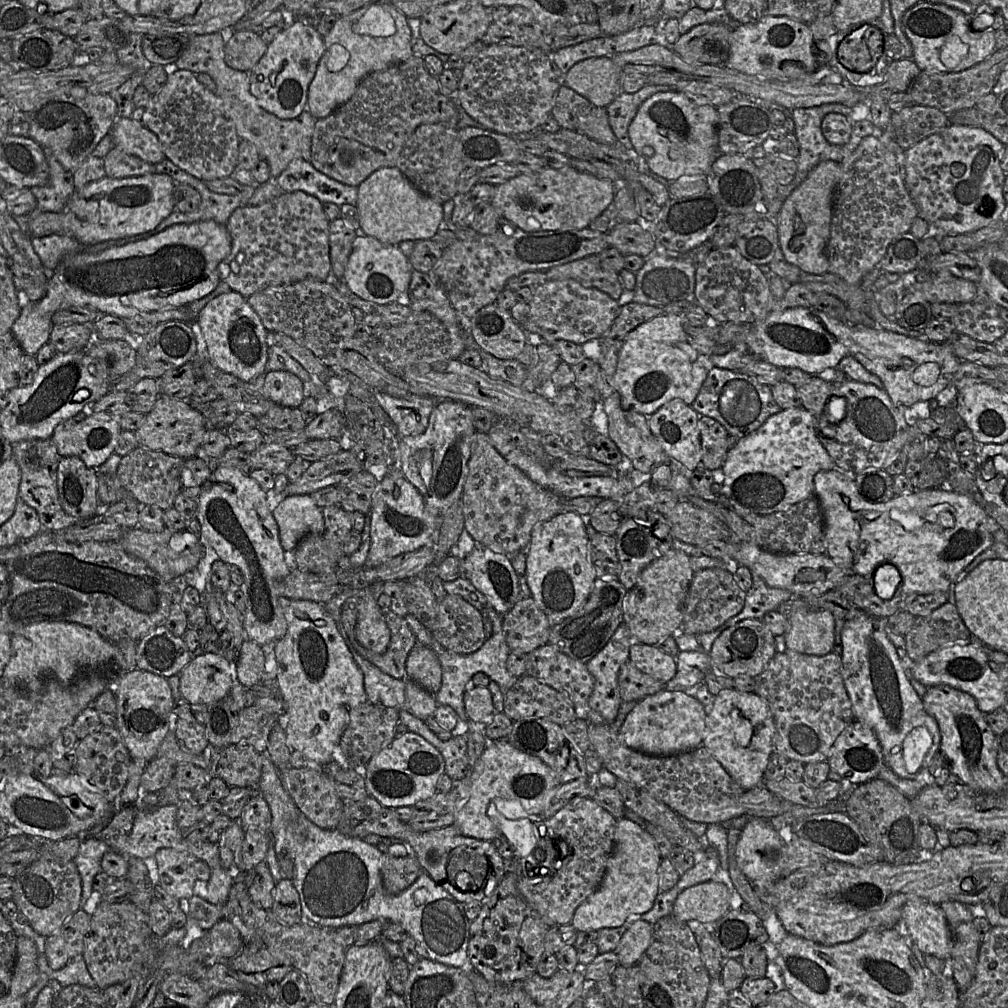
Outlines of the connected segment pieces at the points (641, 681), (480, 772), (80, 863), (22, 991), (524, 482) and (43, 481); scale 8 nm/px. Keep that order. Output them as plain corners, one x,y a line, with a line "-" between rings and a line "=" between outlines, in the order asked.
626,661
618,674
618,688
623,702
640,701
665,688
665,684
641,672
631,661
=
507,739
489,741
482,755
475,765
469,769
467,775
461,780
454,782
456,792
459,794
459,810
455,817
454,825
460,832
469,837
479,840
492,841
495,838
505,836
506,840
513,846
514,857
520,863
520,872
528,875
525,864
528,867
545,866
544,863
555,857
556,843
544,834
537,834
537,826
544,817
546,810
556,788
561,784
555,773
539,758
526,754
513,747
=
86,836
81,840
79,850
74,858
82,881
81,908
89,901
89,909
95,902
93,880
102,871
101,860
103,855
111,851
111,848
102,840
93,836
=
24,936
16,940
16,961
14,964
9,994
24,996
38,981
37,948
35,943
=
476,431
472,441
472,452
468,461
469,475
463,491
465,529
476,544
505,555
514,555
530,543
532,529
537,523
546,521
563,512
574,511
579,515
590,514
602,499
598,497
563,498
539,486
520,469
509,464
493,447
488,434
=
52,438
17,442
13,444
13,457
21,471
19,497
37,511
43,527
42,532
55,532
80,521
67,514
59,501
57,470
62,456
59,455
57,446

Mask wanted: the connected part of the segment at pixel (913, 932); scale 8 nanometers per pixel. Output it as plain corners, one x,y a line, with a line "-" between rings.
925,901
907,902
902,908
901,920
922,953
949,959
953,938
939,905

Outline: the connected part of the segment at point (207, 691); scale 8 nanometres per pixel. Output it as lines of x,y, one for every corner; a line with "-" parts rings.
212,653
192,657
178,674
181,696
191,705
208,705
224,698
230,694
235,666
236,663

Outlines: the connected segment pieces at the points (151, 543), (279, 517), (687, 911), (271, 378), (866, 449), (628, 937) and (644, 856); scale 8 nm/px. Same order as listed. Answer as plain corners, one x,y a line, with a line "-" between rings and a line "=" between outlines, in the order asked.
136,527
126,531
118,542
128,554
143,560
166,580
172,580
195,568
204,555
204,546
186,528
173,530
165,527
159,532
149,532
=
267,491
270,507
279,528
279,538
284,550
294,550
307,534
322,534
323,511
311,495
277,495
=
708,881
682,891
672,915
682,922
714,923
731,910
730,902
731,892
726,885
=
271,371
265,374
263,394
272,404
299,408
304,400
303,382
288,371
=
851,379
833,386
832,396
845,400
845,415
839,422
832,423
823,410
817,416
817,435
835,468
842,472
852,472
855,476
863,471
885,470
903,449
906,440
909,426
903,414
905,406
893,404
884,389
=
637,920
627,928
616,950
619,965
630,967
638,964
650,945
653,935
653,924
=
623,817
617,820
614,850
598,889
575,910
571,924
577,931
599,931
622,926
633,914
648,912
660,892
659,866
662,858
653,837
645,827

